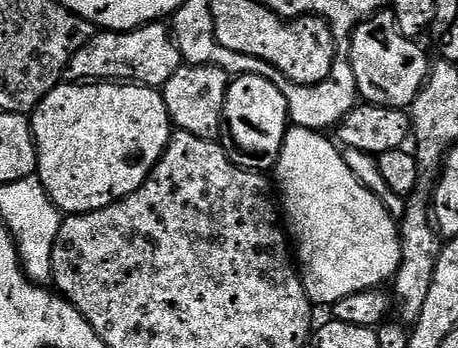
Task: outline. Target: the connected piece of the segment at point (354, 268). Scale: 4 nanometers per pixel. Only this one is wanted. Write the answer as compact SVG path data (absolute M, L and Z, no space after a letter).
M301 126L286 130L285 143L275 167L275 190L283 211L283 222L295 247L295 262L301 282L310 303L317 308L328 307L355 292L372 290L388 283L401 263L398 223L385 205L353 175L351 168L347 168L344 153L325 138L328 137L324 133L305 130Z

